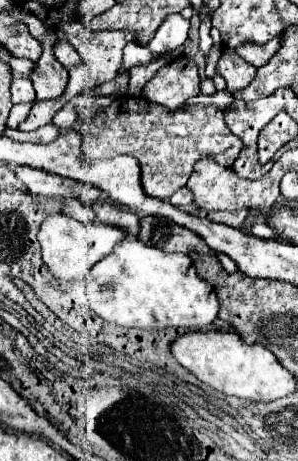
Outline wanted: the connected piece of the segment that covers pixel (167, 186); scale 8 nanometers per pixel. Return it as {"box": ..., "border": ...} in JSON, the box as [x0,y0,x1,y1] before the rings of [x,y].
{"box":[78,96,241,200],"border":[[[119,96],[103,114],[99,114],[85,130],[78,131],[81,136],[81,152],[87,160],[109,160],[119,154],[131,154],[137,158],[141,166],[141,186],[147,196],[167,200],[171,194],[175,194],[179,188],[183,188],[193,172],[193,166],[197,160],[203,156],[213,156],[217,164],[231,168],[233,162],[237,160],[241,152],[241,140],[231,134],[231,130],[225,126],[223,112],[215,106],[187,106],[179,108],[175,112],[165,110],[165,106],[157,106],[153,102],[147,102],[143,98],[129,98],[129,96]]]}

